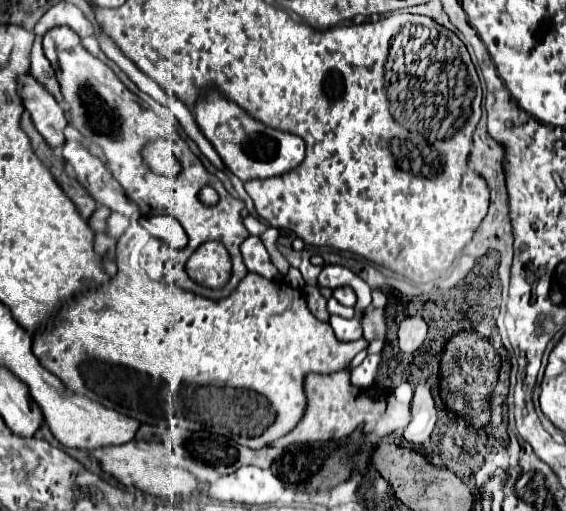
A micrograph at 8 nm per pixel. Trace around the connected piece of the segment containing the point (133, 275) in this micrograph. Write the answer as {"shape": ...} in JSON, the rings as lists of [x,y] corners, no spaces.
{"shape":[[[140,219],[131,223],[131,226],[127,228],[127,232],[119,238],[119,244],[117,244],[117,266],[119,266],[119,272],[117,276],[111,278],[109,284],[105,284],[101,290],[95,290],[95,292],[89,292],[89,294],[83,294],[83,296],[77,296],[75,300],[71,300],[61,312],[59,316],[55,318],[55,322],[51,324],[49,330],[43,330],[41,334],[35,334],[33,338],[33,354],[37,356],[37,360],[41,362],[43,368],[47,368],[51,374],[55,374],[67,390],[71,390],[73,394],[81,394],[81,396],[87,396],[111,410],[117,410],[125,416],[131,416],[135,420],[139,420],[141,424],[179,424],[181,428],[191,428],[191,430],[197,430],[197,428],[205,428],[213,434],[221,434],[221,436],[227,436],[231,440],[235,440],[237,444],[241,446],[247,446],[251,450],[261,450],[265,446],[269,446],[271,442],[275,442],[277,438],[289,434],[297,422],[303,418],[305,414],[305,408],[307,408],[307,398],[305,398],[305,390],[303,390],[303,378],[311,372],[319,372],[319,374],[331,374],[331,372],[337,372],[337,370],[343,370],[353,358],[357,352],[361,352],[365,346],[367,346],[367,340],[355,340],[355,342],[339,342],[339,338],[335,338],[335,332],[331,330],[331,324],[329,322],[321,322],[317,320],[311,310],[307,308],[307,302],[305,302],[305,294],[301,290],[295,290],[291,288],[289,284],[281,282],[281,280],[267,280],[259,274],[253,274],[249,272],[241,282],[239,286],[235,288],[235,292],[229,296],[229,298],[223,298],[223,300],[209,300],[209,298],[203,298],[203,296],[197,296],[193,292],[187,292],[175,284],[165,284],[159,282],[159,280],[151,280],[147,278],[145,268],[141,264],[141,258],[143,258],[143,250],[151,238],[148,233],[148,240],[146,243],[137,244],[137,236],[143,234],[143,228],[141,228]]]}

